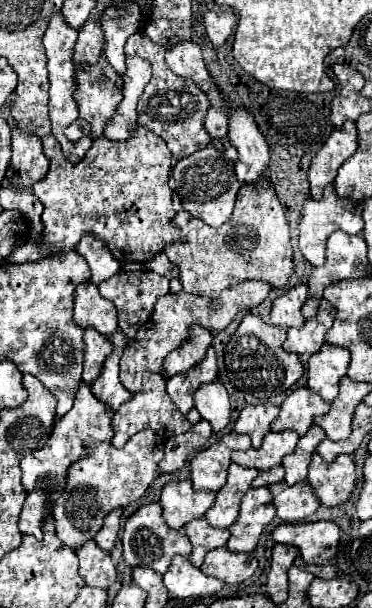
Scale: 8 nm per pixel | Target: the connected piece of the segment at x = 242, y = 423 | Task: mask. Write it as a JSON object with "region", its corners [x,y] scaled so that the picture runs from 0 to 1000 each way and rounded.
{"region":[[[661,666],[634,696],[624,699],[629,712],[661,712],[677,722],[677,735],[704,732],[704,719],[726,709],[726,696],[747,686],[747,669],[742,666]]]}

